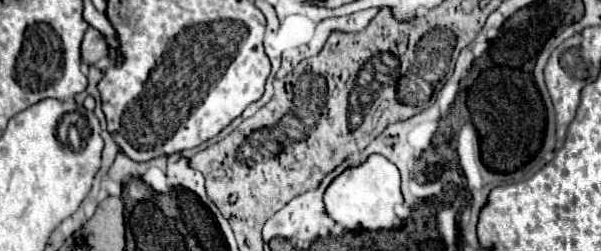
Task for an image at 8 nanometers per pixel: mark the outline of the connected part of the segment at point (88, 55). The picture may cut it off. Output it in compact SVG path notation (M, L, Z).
M89 27L81 43L81 61L85 65L97 65L107 57L107 43L99 31Z

